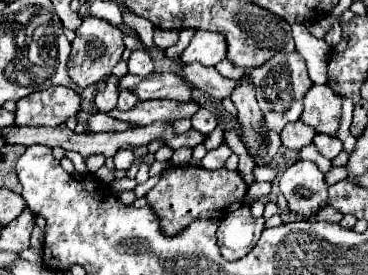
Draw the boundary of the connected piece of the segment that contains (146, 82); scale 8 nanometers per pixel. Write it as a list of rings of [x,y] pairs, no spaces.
[[[152,72],[150,76],[132,76],[126,74],[120,80],[120,90],[132,90],[138,94],[140,100],[154,100],[154,98],[170,98],[176,102],[192,102],[192,90],[186,80],[178,74],[160,74]]]

